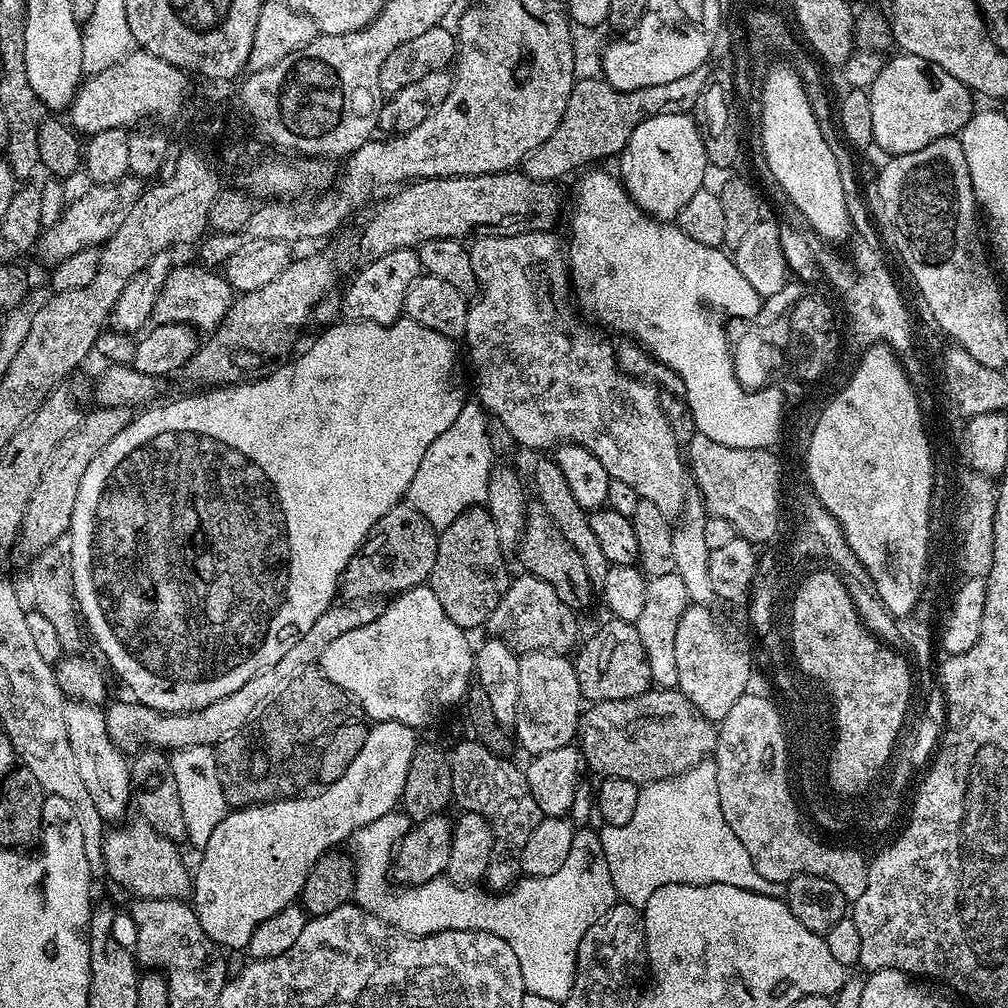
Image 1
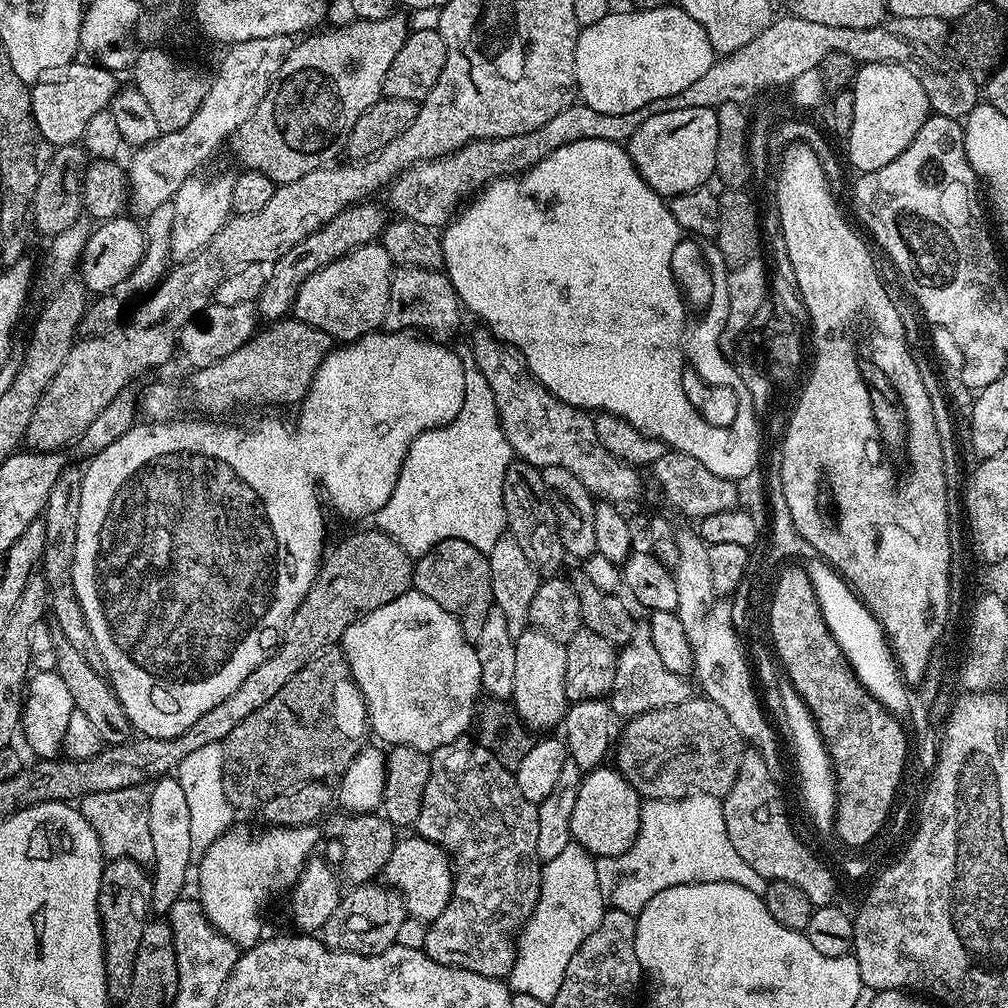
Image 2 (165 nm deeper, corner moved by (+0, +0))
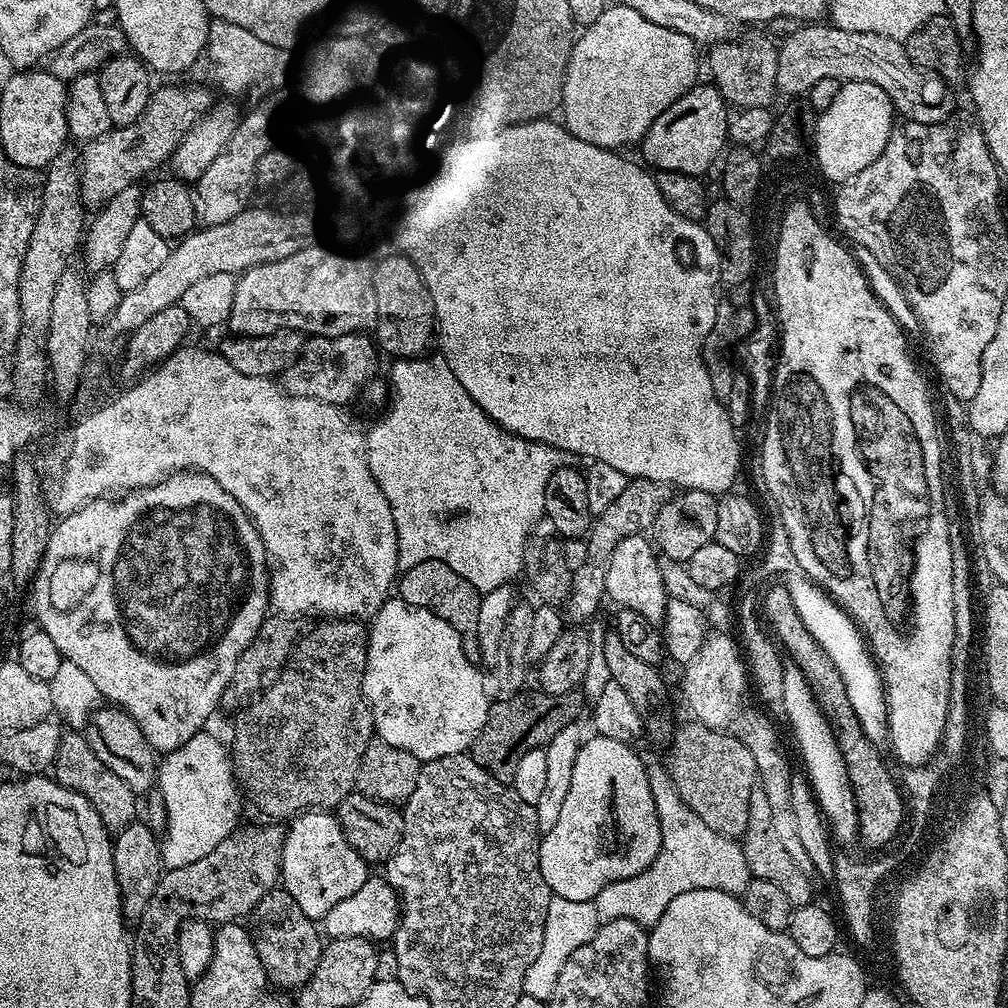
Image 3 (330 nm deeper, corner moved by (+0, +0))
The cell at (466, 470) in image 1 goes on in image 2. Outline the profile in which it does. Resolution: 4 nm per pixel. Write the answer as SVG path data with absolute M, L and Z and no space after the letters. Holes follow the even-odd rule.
M475 366L465 367L464 373L466 398L458 418L414 438L394 482L394 492L386 498L386 506L374 513L375 527L394 538L413 558L425 556L438 542L447 540L470 542L487 554L506 535L502 490L514 453L500 425L490 382Z

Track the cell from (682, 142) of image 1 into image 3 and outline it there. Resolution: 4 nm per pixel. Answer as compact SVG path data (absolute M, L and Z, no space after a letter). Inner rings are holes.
M697 83L682 98L675 100L650 126L644 136L643 163L656 172L677 172L703 177L712 163L721 159L724 143L730 140L730 105L716 85Z

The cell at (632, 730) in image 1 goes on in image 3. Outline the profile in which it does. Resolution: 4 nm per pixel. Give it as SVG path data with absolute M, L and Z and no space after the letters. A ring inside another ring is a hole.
M687 723L673 731L672 742L666 749L672 785L684 805L694 810L710 830L723 836L743 837L750 818L750 794L758 784L754 756L735 735L724 736L728 734L704 724Z

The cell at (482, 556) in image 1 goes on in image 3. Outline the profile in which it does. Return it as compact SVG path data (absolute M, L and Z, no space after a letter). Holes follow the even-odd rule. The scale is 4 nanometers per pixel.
M427 560L418 562L418 566L403 569L398 576L398 596L408 604L419 608L428 608L438 618L450 622L454 630L460 635L462 650L466 658L474 665L481 663L480 647L478 646L478 606L481 593L476 591L462 574L450 570L446 562L441 560Z

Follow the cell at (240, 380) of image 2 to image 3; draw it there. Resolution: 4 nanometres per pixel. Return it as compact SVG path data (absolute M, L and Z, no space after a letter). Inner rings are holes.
M351 332L345 336L313 336L305 343L300 357L285 372L280 373L278 383L291 396L314 398L318 402L348 406L359 392L363 393L367 389L370 381L375 377L372 375L376 372L376 352L378 353L377 345L373 337L368 334Z

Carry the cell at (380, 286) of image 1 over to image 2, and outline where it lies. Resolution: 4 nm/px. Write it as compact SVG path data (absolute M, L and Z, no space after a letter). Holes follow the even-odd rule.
M380 242L364 244L310 274L296 295L291 315L310 326L318 326L318 330L326 330L336 342L362 338L384 323L393 271L391 256Z

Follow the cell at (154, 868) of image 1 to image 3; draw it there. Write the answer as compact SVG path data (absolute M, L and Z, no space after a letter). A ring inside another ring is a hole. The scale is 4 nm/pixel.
M68 730L61 735L54 765L54 779L56 783L70 790L82 793L90 802L90 806L94 806L109 833L121 832L127 824L137 819L137 793L132 792L130 786L126 786L126 782L122 782L122 778L114 774L114 770L109 770L104 765L102 758L98 758L98 754L94 754L94 750L88 744L87 735L79 731Z

